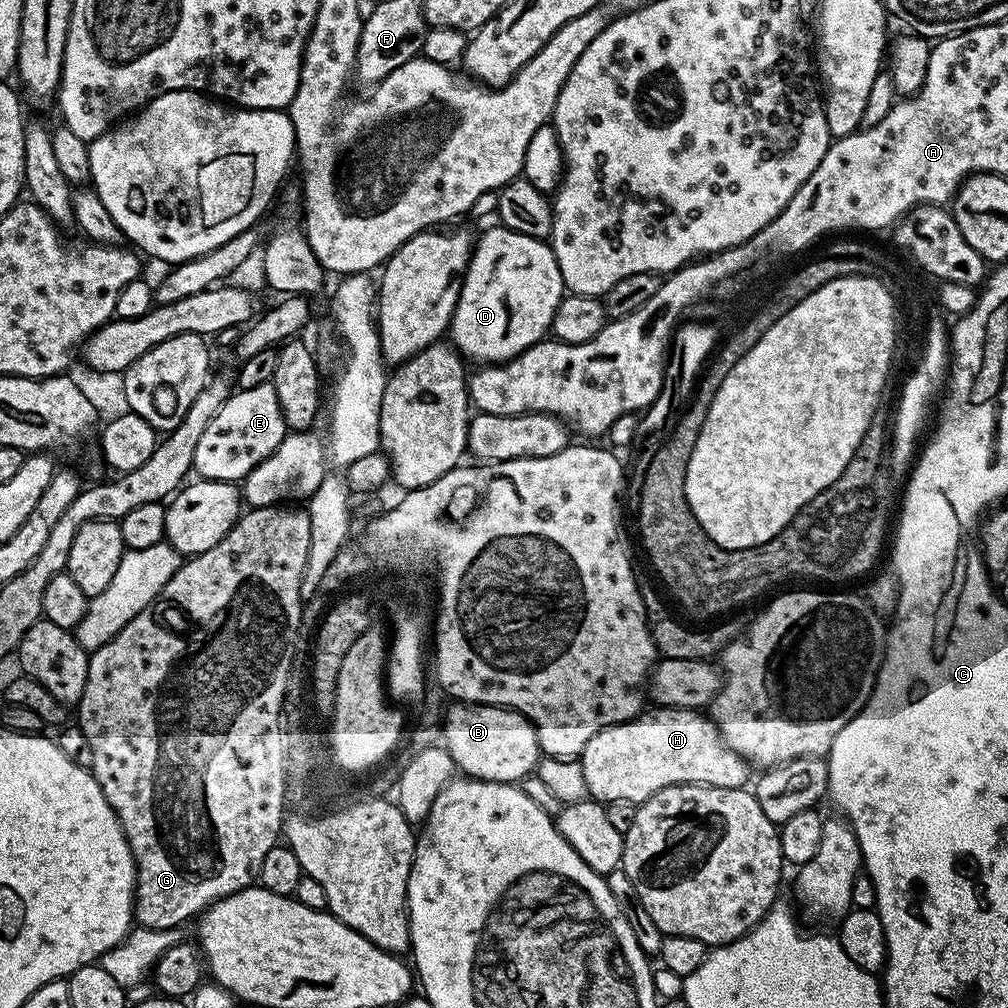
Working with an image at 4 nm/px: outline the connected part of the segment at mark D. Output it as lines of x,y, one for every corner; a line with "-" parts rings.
503,226
495,227
486,229
480,240
478,236
475,241
472,259
468,261
468,269
460,285
460,300
456,304
448,331
453,347
463,357
473,356
476,360
484,360
480,362
488,361
492,364
512,360
525,349
545,339
560,301
566,295
564,279
556,255
552,253
551,243
518,234

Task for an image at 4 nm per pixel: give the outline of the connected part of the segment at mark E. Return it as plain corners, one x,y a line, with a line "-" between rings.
271,382
233,391
218,414
210,418
210,426
206,426
202,439
198,441
192,463
195,475
206,480
243,481
254,466
274,454
285,435
282,406
278,406
278,394

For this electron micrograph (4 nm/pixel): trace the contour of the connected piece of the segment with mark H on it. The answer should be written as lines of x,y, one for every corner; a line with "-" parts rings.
656,706
645,711
634,720
598,730
578,759
582,772
586,774
589,797
603,802
634,802
637,806
645,804
658,790
666,790
679,784
705,784
719,788
743,788
749,783
750,765
734,751
720,736
715,724
703,711
695,708
670,708

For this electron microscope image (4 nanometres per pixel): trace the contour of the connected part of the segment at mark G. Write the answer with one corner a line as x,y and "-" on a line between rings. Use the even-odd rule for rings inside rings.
273,506
271,508
254,508
245,511
241,515
240,521
230,530
230,534
226,534
226,538
222,538
222,542
218,542
218,546
210,546
210,550
185,559
174,574
174,578
170,578
170,582
166,582
166,586
162,589
160,595
157,596
156,601
146,610
139,612
117,636
110,638
110,642
106,642
101,648
97,648
88,657
88,677
86,678
86,686
82,690
82,698
78,705
78,711
80,711
78,726
82,730
82,734
86,734
86,739
90,742
90,751
94,754
94,762
90,769
92,777
98,782
98,786
102,786
102,794
106,794
106,802
110,802
110,806
114,810
114,814
126,834
126,842
130,846
132,857
136,863
134,920
141,928
153,928
154,930
166,930
167,928
179,929
181,927
180,924
186,923
191,916
193,918
199,917
208,905
215,904
217,900
221,900
224,896
229,896
235,892
242,891
243,888
249,887
257,879
260,867
262,866
262,858
266,858
266,854
270,854
270,850
277,847
278,841
281,839
282,825
286,819
283,778
285,725
282,723
284,695
286,694
286,676
290,672
291,660
298,652
296,650
296,635
301,635
302,632
300,627
302,605
300,587
302,586
302,578
304,577
306,558
310,554
311,529
312,520
309,518
307,511
300,506

